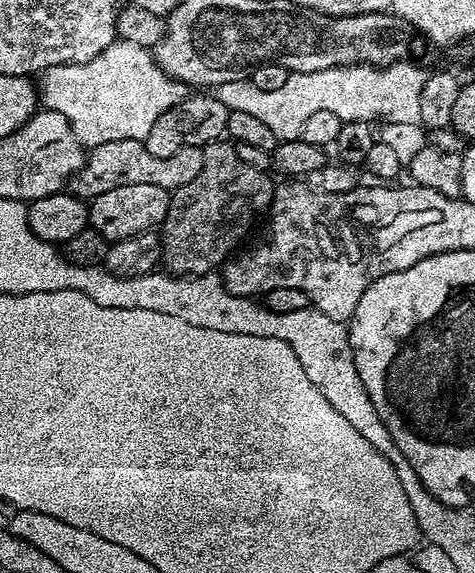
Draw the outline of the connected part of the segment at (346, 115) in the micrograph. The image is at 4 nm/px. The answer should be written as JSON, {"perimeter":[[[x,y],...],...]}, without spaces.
{"perimeter":[[[400,59],[394,65],[386,66],[385,72],[377,71],[374,65],[338,65],[336,69],[313,71],[312,73],[288,72],[285,83],[277,91],[257,91],[249,79],[221,83],[217,87],[217,96],[229,111],[249,111],[257,119],[269,123],[276,131],[283,129],[298,130],[300,125],[313,115],[313,111],[333,111],[341,120],[352,119],[417,119],[421,115],[421,87],[427,82],[428,74],[422,73],[411,59]]]}

